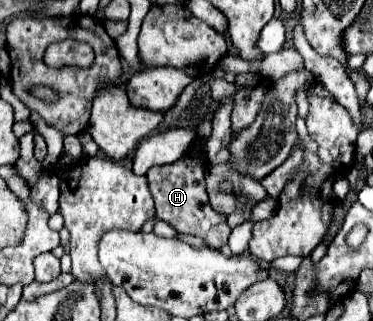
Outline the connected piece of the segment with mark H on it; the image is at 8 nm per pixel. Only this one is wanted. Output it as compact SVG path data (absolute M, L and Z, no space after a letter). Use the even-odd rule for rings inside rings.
M194 151L194 157L184 155L182 159L178 159L178 163L152 167L146 173L146 177L148 177L150 193L156 203L158 219L166 221L176 231L200 237L212 249L220 249L222 245L228 243L232 229L226 223L226 215L214 211L210 205L208 191L206 191L206 179L204 179L206 177L206 159L202 157L202 153Z

